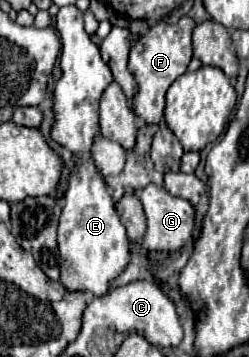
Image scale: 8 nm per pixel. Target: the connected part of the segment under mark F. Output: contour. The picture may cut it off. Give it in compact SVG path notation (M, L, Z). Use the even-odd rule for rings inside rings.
M181 17L179 23L169 25L165 21L159 21L153 25L145 35L141 35L129 53L129 71L137 83L137 93L133 97L133 111L139 119L145 123L159 123L165 109L165 93L169 85L185 73L189 61L191 61L191 31L195 27L195 21L191 17Z

